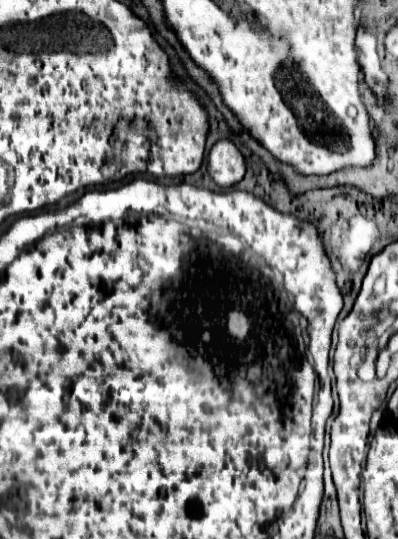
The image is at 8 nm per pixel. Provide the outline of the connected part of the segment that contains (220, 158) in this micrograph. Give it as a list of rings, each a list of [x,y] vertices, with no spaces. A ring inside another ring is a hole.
[[[218,140],[208,156],[208,170],[212,180],[222,186],[230,188],[244,178],[246,160],[242,152],[230,140]]]

